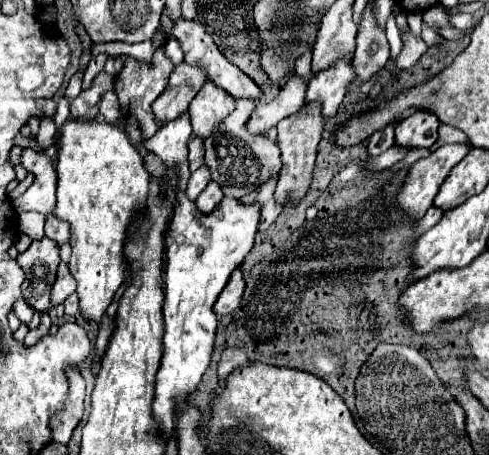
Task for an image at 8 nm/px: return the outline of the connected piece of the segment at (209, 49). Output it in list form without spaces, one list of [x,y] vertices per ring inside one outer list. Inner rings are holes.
[[[179,19],[175,21],[175,27],[173,27],[173,37],[177,37],[181,41],[181,47],[185,51],[185,63],[189,65],[199,65],[205,73],[207,73],[207,81],[213,81],[217,87],[221,89],[227,89],[227,93],[235,99],[241,99],[241,97],[247,97],[251,101],[259,101],[263,99],[263,93],[261,89],[253,83],[253,79],[249,75],[245,75],[237,65],[233,65],[215,45],[213,37],[209,37],[205,25],[197,23],[197,21],[187,21],[187,19]]]

